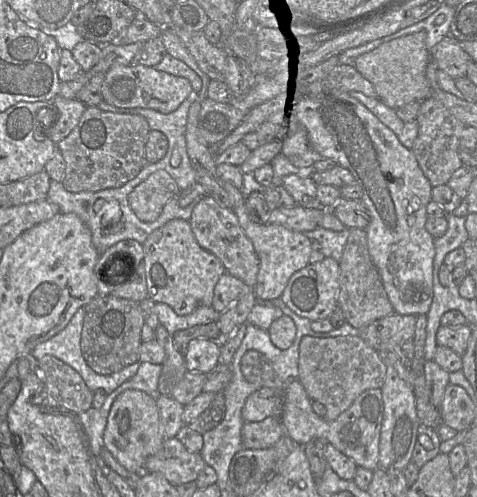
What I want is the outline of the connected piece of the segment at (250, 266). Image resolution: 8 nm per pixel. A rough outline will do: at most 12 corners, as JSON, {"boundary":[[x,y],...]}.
{"boundary":[[207,195],[188,221],[199,246],[254,288],[259,257],[233,210]]}

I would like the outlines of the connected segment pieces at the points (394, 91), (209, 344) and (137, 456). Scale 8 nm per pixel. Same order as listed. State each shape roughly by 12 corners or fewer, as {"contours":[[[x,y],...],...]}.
{"contours":[[[426,32],[382,43],[353,65],[391,109],[431,96]],[[191,340],[187,371],[205,374],[219,364],[217,340]],[[125,390],[104,447],[129,472],[165,440],[155,396]]]}

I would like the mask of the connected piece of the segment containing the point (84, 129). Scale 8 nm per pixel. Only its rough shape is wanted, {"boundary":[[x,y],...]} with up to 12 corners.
{"boundary":[[86,106],[57,144],[70,192],[118,188],[148,164],[138,114]]}

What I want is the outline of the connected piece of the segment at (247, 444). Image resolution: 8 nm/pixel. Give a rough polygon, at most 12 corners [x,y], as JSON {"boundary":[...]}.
{"boundary":[[281,417],[244,422],[243,449],[264,449],[285,435]]}

